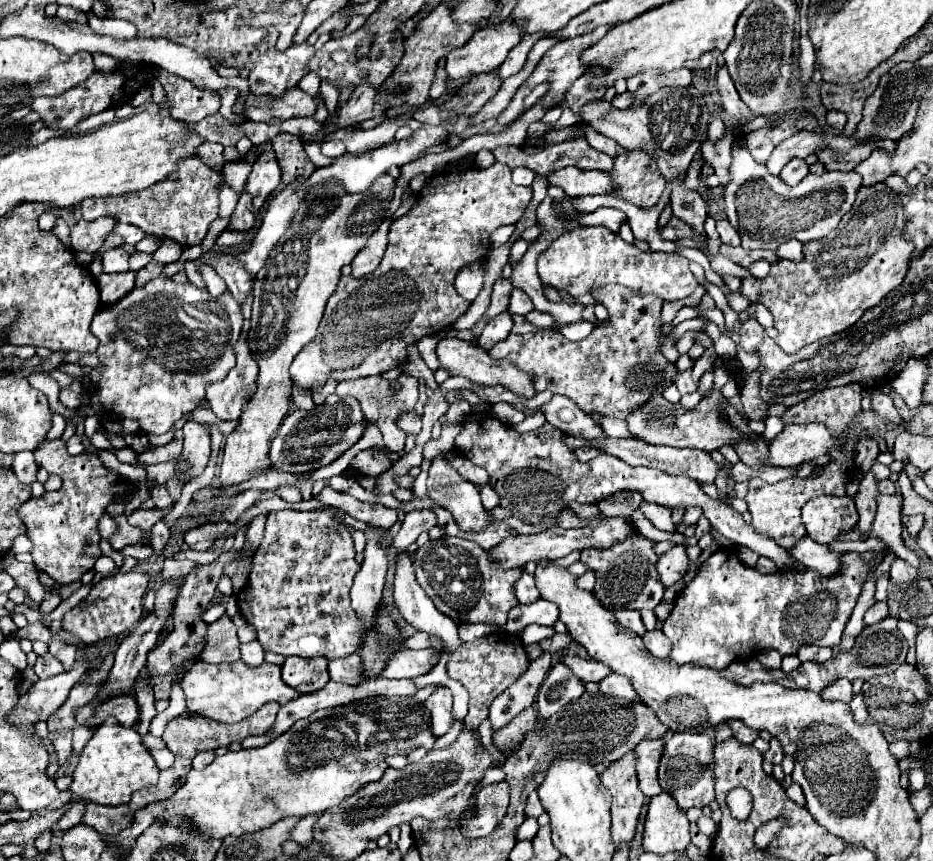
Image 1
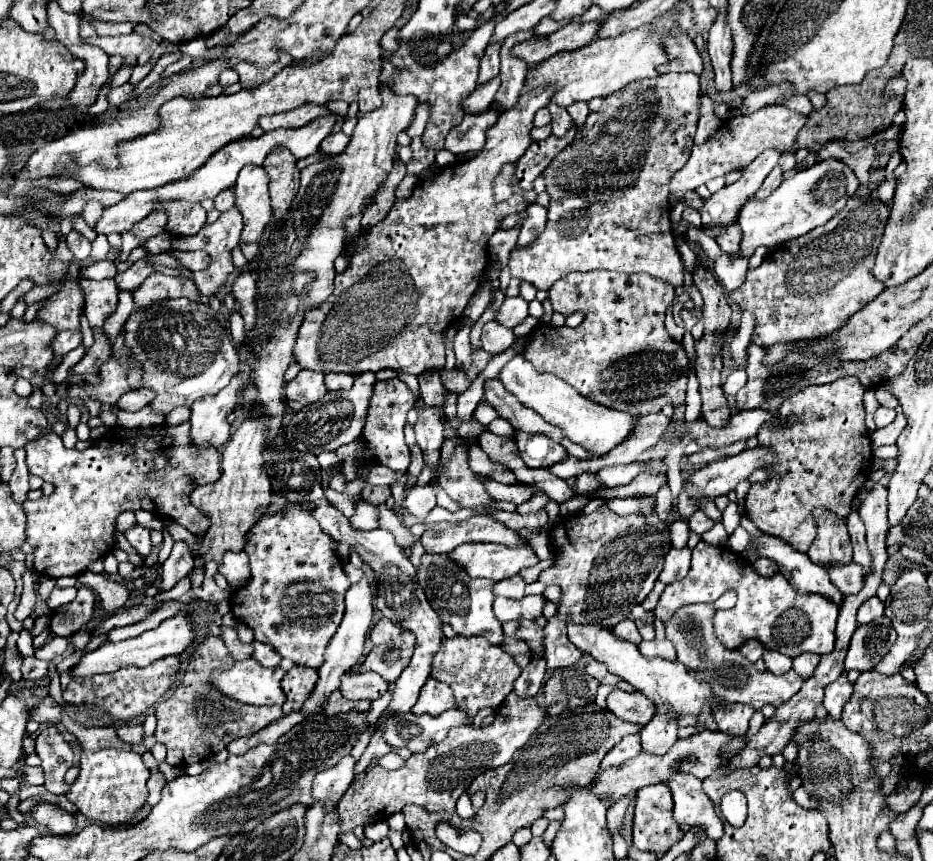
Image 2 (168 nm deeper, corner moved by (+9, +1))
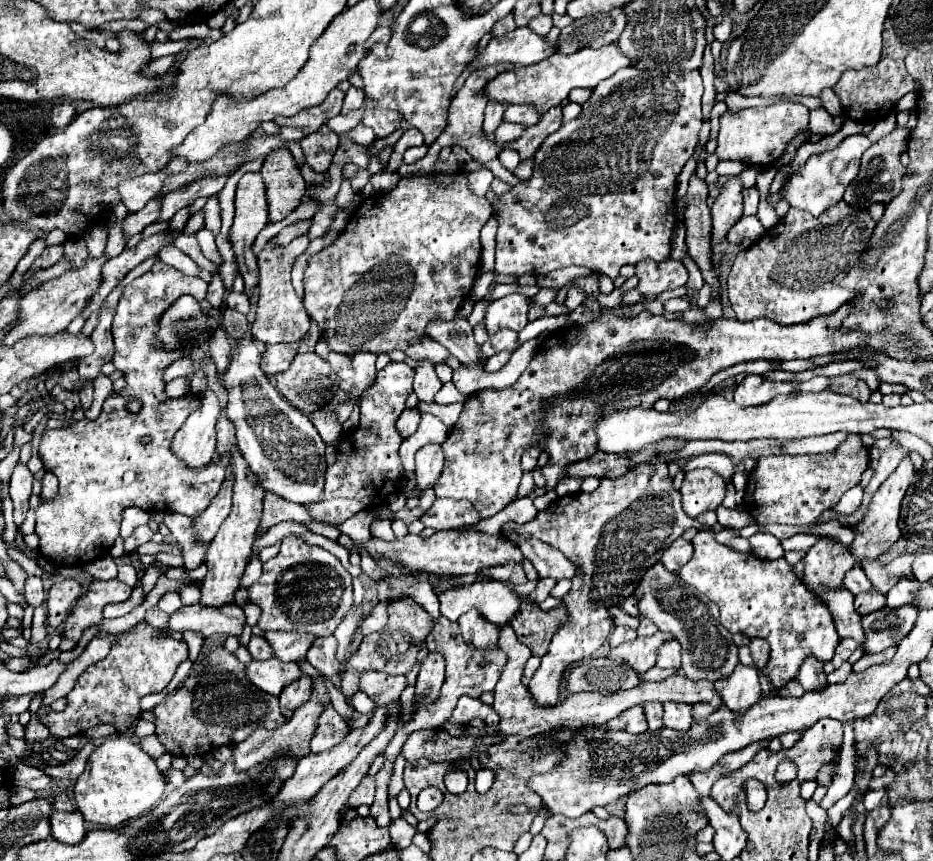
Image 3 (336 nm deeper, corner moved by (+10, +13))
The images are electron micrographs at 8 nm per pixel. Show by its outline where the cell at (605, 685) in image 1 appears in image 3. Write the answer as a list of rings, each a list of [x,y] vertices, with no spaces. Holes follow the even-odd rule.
[[[645,702],[643,704],[643,712],[649,724],[649,730],[659,730],[661,728],[661,714],[663,714],[663,706],[659,702]]]

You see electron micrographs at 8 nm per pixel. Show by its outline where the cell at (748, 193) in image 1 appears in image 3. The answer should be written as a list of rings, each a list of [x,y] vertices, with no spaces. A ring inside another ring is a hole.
[[[855,134],[855,136],[845,138],[833,150],[827,150],[827,152],[811,156],[805,162],[805,166],[801,166],[795,174],[791,174],[791,178],[787,180],[787,184],[779,192],[767,196],[767,202],[775,208],[779,200],[785,200],[789,206],[805,210],[805,212],[811,212],[813,216],[823,214],[829,206],[837,204],[843,198],[843,192],[855,180],[855,176],[859,172],[859,160],[861,160],[863,152],[869,146],[871,146],[871,142],[867,140],[867,136]]]

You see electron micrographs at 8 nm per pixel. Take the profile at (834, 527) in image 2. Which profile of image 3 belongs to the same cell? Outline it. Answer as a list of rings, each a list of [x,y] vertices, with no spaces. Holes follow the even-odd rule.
[[[823,536],[805,554],[805,584],[811,592],[817,586],[843,586],[845,572],[855,564],[851,548]]]

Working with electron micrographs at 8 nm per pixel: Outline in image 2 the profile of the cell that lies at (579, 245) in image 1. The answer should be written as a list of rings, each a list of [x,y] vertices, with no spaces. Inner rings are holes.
[[[660,74],[656,78],[650,80],[636,80],[632,82],[628,88],[614,92],[610,96],[604,98],[602,106],[598,112],[590,112],[588,120],[584,122],[580,136],[576,136],[576,140],[564,148],[550,164],[548,168],[542,172],[544,184],[546,184],[546,192],[550,196],[550,206],[548,206],[548,222],[544,232],[528,246],[516,246],[510,252],[508,258],[508,266],[510,266],[510,276],[518,278],[518,280],[526,280],[530,284],[534,284],[536,288],[550,288],[558,278],[570,274],[570,272],[590,272],[590,270],[616,270],[616,272],[624,272],[624,274],[634,274],[634,272],[646,272],[652,274],[656,278],[662,278],[666,282],[670,282],[672,286],[682,286],[682,260],[680,254],[676,250],[676,238],[674,238],[674,230],[672,230],[672,220],[670,220],[670,202],[668,202],[668,184],[672,180],[672,174],[676,170],[680,170],[688,158],[690,158],[690,150],[694,146],[694,134],[696,134],[696,122],[698,122],[698,108],[700,108],[700,82],[696,74]],[[654,94],[658,98],[658,102],[630,102],[642,96]]]

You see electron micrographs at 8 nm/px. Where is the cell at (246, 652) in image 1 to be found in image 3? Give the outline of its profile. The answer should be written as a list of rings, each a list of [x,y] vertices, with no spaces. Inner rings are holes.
[[[265,630],[263,638],[271,644],[275,658],[279,658],[281,662],[305,658],[309,646],[315,640],[309,634],[293,634],[293,632],[279,632],[279,630]]]

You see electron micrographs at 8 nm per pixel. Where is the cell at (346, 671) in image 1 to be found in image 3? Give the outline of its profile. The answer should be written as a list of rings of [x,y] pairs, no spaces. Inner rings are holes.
[[[369,670],[361,674],[359,680],[359,690],[365,692],[373,702],[381,706],[391,702],[393,698],[399,698],[405,686],[407,686],[405,676],[393,676],[379,670]]]

